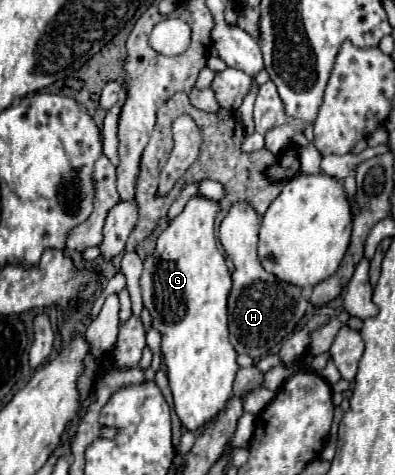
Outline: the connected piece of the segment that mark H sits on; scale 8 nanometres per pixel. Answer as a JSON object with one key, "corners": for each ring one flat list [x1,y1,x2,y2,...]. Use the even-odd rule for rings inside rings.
{"corners":[[234,204,220,224,220,242,236,266,228,298,230,342,238,354,248,354,254,360,264,358,268,352,272,352,274,346,280,346,282,340,286,340,296,330,300,318,306,314,310,304,302,296,302,290,298,286,278,280,274,274,262,268,256,254,258,228,260,216,248,204],[280,294,284,294,284,298]]}

